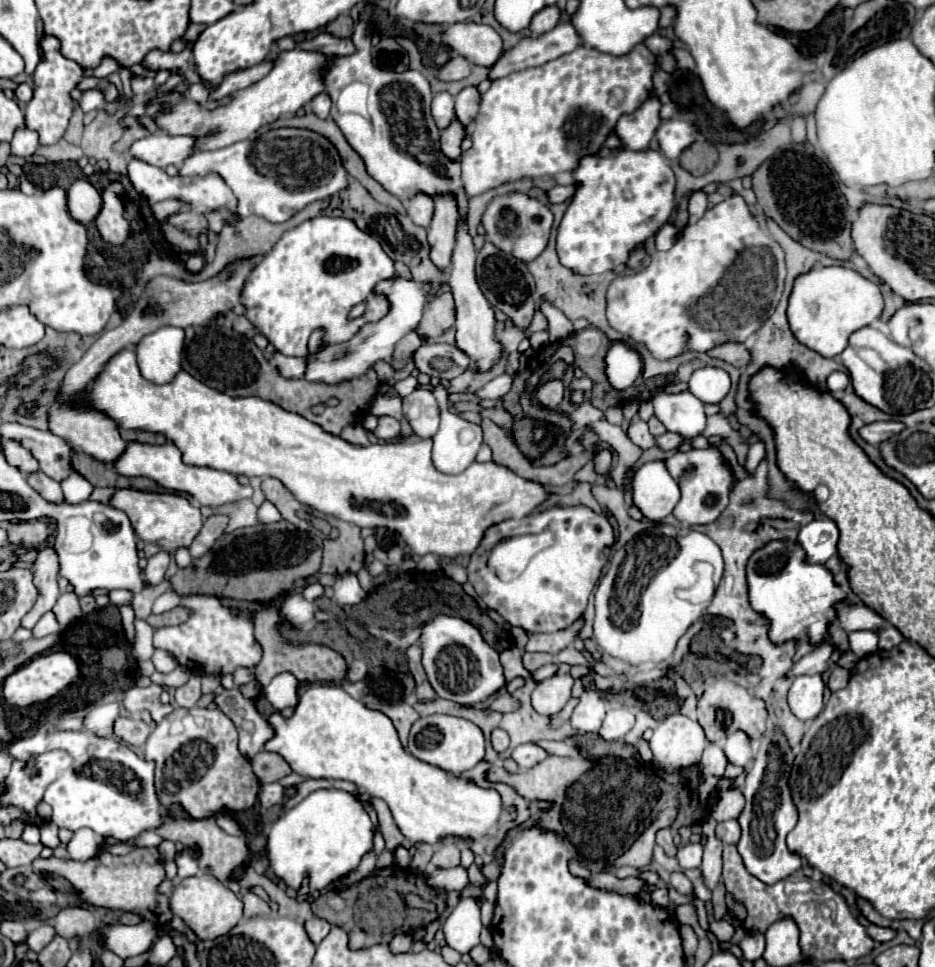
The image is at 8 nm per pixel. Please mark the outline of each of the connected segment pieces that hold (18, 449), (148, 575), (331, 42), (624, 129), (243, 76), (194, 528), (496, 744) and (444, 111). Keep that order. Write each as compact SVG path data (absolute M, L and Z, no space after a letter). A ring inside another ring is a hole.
M3 441L1 447L3 447L7 461L15 465L21 473L33 473L39 469L37 459L29 453L29 449L25 449L23 445L17 445L17 441Z
M159 551L153 557L149 557L149 563L145 567L145 581L149 581L151 585L161 583L165 577L169 561L171 561L171 555L167 551Z
M319 33L317 37L305 41L301 45L301 49L343 57L343 55L351 55L355 51L355 45L351 43L351 39L339 39L339 37L333 37L329 33Z
M651 97L647 99L635 113L623 115L615 125L615 135L621 139L621 143L629 149L641 151L649 147L649 141L655 135L655 129L659 127L659 99Z
M264 61L261 64L249 69L229 74L223 80L223 83L221 83L218 89L210 94L209 100L220 100L235 91L256 83L269 73L273 64L273 61Z
M117 489L109 505L115 509L125 511L129 517L137 537L145 543L155 543L167 551L175 551L177 547L189 547L193 537L199 533L203 525L203 517L199 513L199 507L193 507L185 497L175 493L147 493L147 491L131 491L131 489Z
M495 729L495 731L491 733L491 745L493 745L493 749L495 749L497 753L503 753L503 751L509 747L509 735L507 735L507 731Z
M437 93L433 97L433 119L439 129L447 129L455 117L453 111L453 97L449 93Z

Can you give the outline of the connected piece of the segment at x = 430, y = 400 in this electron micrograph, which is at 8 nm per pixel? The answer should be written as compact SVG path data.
M417 387L413 393L403 397L403 415L417 433L417 437L427 439L437 433L439 405L429 389Z

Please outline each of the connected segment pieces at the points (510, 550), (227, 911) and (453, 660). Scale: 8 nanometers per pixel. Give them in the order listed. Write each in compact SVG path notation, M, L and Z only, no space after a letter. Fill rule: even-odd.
M551 533L509 537L491 549L489 565L493 565L501 581L513 581L525 571L525 565L529 563L529 559L541 549L547 549L549 545L553 545Z
M197 875L183 879L175 885L171 897L171 911L179 915L201 941L207 941L229 933L229 929L233 929L233 925L237 925L243 919L243 901L215 877Z
M437 615L429 621L421 633L421 647L427 679L441 699L461 705L477 705L507 685L499 653L483 641L481 633L471 623L459 617Z

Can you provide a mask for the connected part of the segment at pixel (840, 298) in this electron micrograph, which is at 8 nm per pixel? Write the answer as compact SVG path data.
M833 265L813 267L795 279L787 307L787 319L799 343L821 353L823 357L835 357L845 349L847 337L853 331L871 325L881 315L881 311L883 297L873 281L865 279L853 269Z

